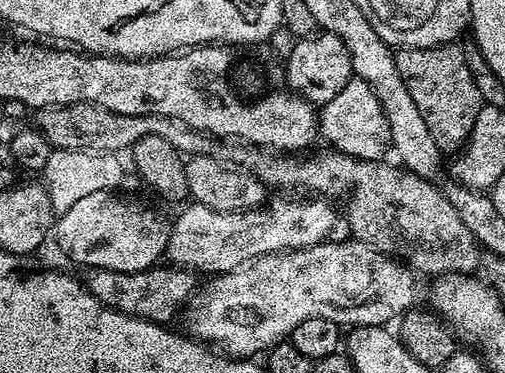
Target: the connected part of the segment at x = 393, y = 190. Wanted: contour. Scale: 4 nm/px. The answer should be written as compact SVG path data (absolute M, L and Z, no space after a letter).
M68 103L67 105L51 105L36 108L36 130L43 133L50 148L85 151L110 151L121 153L131 148L133 143L149 134L163 137L182 156L210 155L222 160L242 172L254 175L261 183L269 187L282 187L285 193L316 193L321 197L333 195L349 195L349 231L352 238L360 243L371 245L377 251L390 256L414 272L422 276L440 277L442 275L471 275L481 266L483 248L477 238L463 225L459 213L455 213L451 203L441 195L440 190L430 180L412 175L400 166L392 167L389 161L372 159L356 159L350 155L328 153L329 155L309 155L313 153L278 153L259 147L242 145L237 141L222 141L194 127L188 127L183 121L166 115L128 115L127 113L111 113L111 109L100 107L94 103Z

